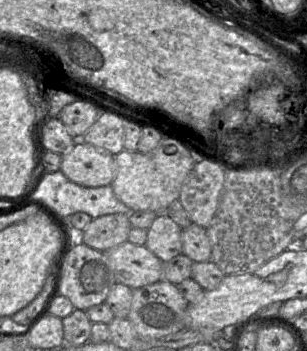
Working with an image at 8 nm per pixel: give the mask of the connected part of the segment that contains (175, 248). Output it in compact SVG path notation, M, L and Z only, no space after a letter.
M159 213L148 229L145 246L162 261L182 253L182 228L167 214Z

